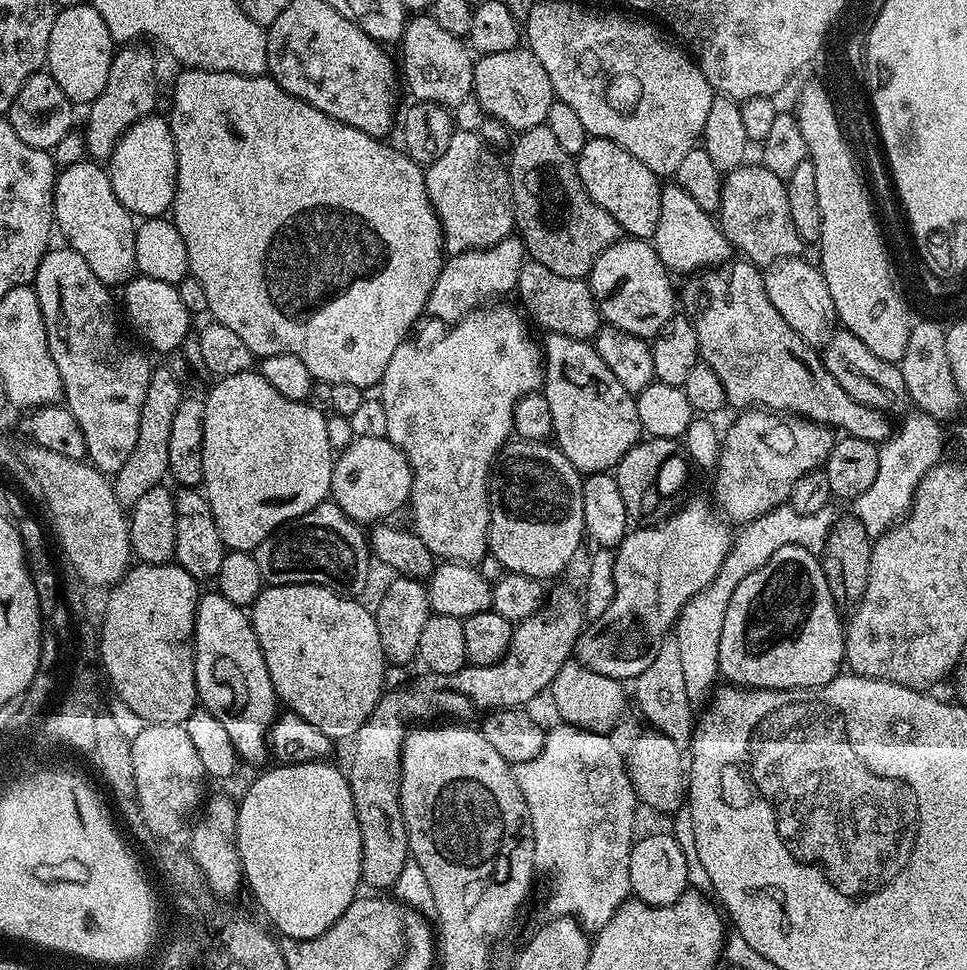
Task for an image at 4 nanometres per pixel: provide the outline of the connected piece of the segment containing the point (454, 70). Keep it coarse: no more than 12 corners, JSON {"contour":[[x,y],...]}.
{"contour":[[430,14],[404,26],[402,80],[416,100],[473,95],[473,53]]}

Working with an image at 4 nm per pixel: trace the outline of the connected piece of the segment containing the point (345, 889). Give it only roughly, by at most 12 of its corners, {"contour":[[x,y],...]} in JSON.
{"contour":[[276,764],[239,797],[246,888],[318,938],[362,888],[345,769]]}

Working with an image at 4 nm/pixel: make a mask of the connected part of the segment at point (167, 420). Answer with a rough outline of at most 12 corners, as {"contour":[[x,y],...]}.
{"contour":[[153,367],[138,442],[115,472],[122,505],[165,483],[181,379]]}

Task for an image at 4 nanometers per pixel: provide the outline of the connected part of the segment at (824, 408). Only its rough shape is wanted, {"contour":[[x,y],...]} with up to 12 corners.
{"contour":[[757,265],[685,280],[701,361],[731,407],[877,446],[889,413],[838,386]]}

